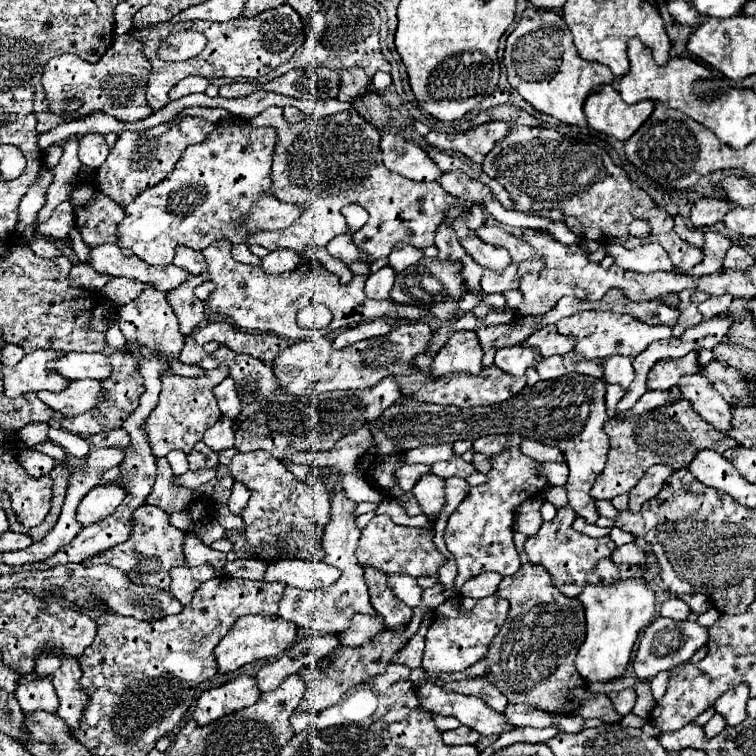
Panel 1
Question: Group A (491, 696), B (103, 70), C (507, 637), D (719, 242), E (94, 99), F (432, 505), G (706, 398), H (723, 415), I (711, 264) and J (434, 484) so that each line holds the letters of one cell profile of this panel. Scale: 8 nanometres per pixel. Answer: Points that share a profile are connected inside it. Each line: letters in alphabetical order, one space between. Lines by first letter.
A
B E
C
D I
F J
G H

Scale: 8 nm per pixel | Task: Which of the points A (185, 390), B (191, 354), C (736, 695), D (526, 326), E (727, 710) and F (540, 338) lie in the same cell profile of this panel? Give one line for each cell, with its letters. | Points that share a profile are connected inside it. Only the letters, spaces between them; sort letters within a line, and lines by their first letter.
A
B
C E
D
F

